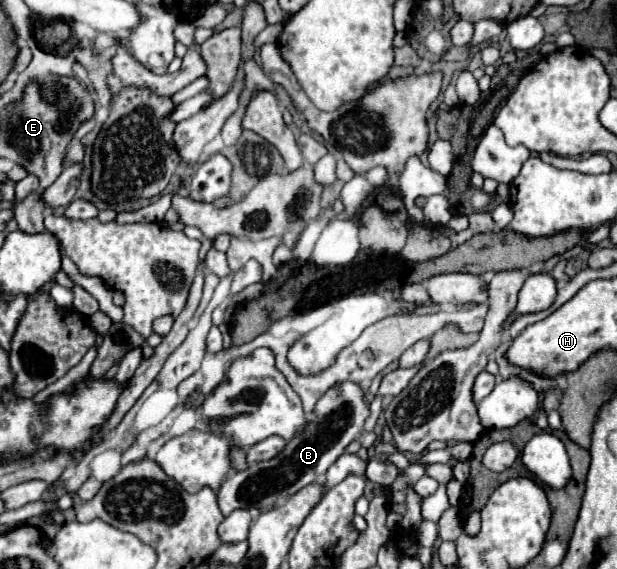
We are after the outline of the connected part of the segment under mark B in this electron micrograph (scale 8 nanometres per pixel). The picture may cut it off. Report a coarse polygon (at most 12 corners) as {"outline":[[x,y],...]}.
{"outline":[[362,385],[328,389],[280,455],[234,473],[222,515],[268,509],[318,481],[362,437]]}

